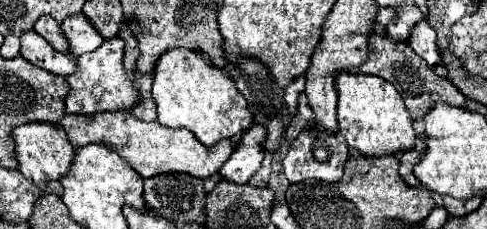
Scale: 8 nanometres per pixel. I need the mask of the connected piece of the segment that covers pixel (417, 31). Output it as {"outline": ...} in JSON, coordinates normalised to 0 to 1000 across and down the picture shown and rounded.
{"outline":[[[862,87],[846,140],[842,140],[842,201],[850,210],[850,227],[858,245],[867,245],[875,262],[875,279],[899,323],[899,332],[916,332],[920,288],[912,279],[912,253],[903,236],[903,210],[895,192],[895,131],[875,96]]]}

